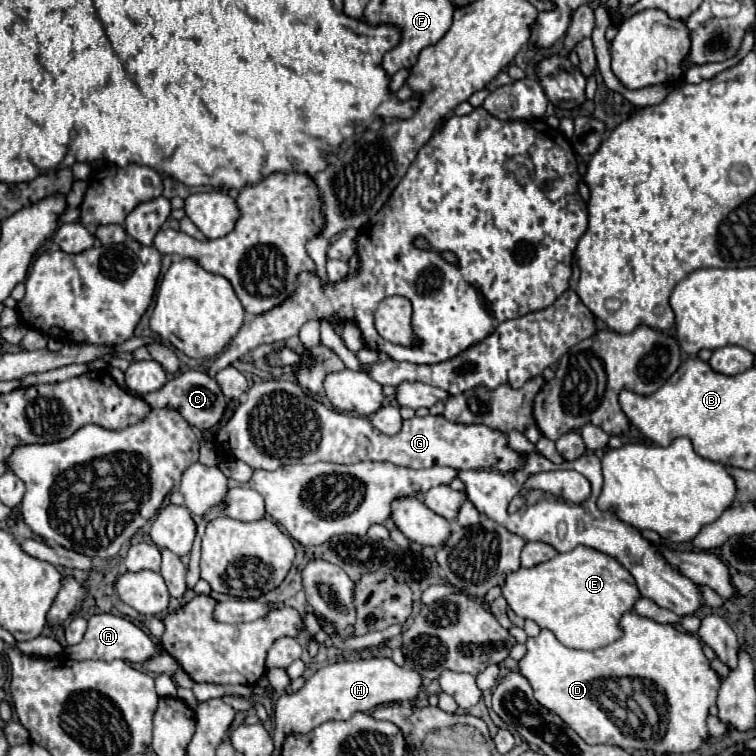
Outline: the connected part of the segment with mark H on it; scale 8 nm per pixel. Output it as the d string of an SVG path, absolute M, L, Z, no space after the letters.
M369 658L357 662L337 662L317 670L301 690L287 692L275 702L273 744L281 750L285 736L307 734L329 720L349 720L357 712L371 712L379 704L405 702L421 690L421 676L415 670L401 668L389 658Z

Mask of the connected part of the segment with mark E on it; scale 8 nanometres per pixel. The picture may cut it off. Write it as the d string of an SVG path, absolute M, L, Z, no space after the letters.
M577 546L571 552L557 554L553 560L537 564L533 568L519 568L517 572L509 572L505 578L507 580L501 588L501 594L507 600L509 608L519 618L533 620L539 628L551 630L553 634L557 634L557 640L561 644L577 650L597 650L617 640L621 636L621 630L617 626L619 618L625 612L633 610L633 604L639 598L639 590L633 576L617 560L587 546Z

